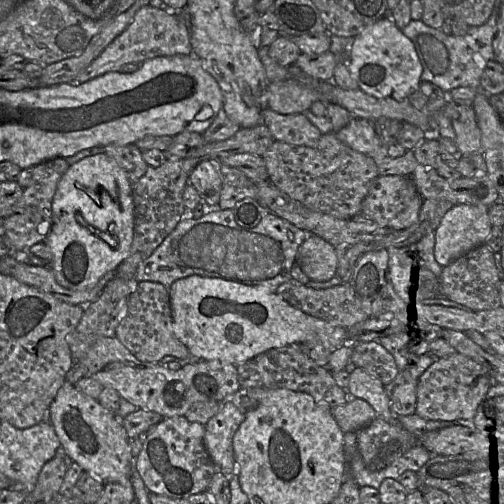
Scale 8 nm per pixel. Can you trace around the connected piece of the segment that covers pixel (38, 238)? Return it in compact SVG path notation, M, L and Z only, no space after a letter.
M55 158L43 162L34 168L31 183L24 189L13 213L4 218L4 239L13 254L23 255L35 244L44 242L53 225L52 204L58 184L70 164L65 158Z

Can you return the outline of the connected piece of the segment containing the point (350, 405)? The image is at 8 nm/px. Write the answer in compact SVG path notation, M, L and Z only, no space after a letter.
M353 397L332 408L331 414L344 434L357 432L376 418L375 411L365 400Z

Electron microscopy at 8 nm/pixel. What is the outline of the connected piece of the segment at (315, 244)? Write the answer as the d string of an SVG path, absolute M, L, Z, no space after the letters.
M309 235L298 249L296 263L310 280L323 282L335 276L337 256L331 244Z

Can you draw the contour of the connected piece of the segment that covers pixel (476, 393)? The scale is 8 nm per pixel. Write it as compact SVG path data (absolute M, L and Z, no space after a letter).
M458 352L439 358L418 378L414 414L434 421L473 420L479 403L493 385L490 370L485 365Z

